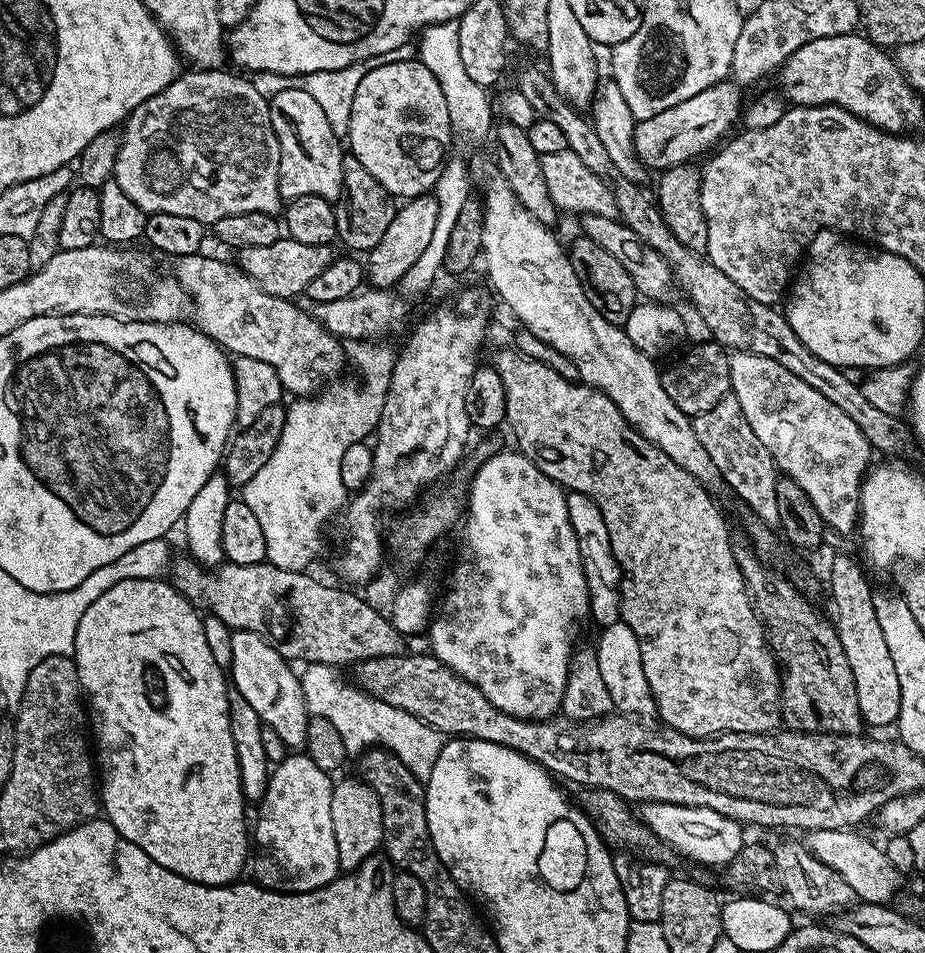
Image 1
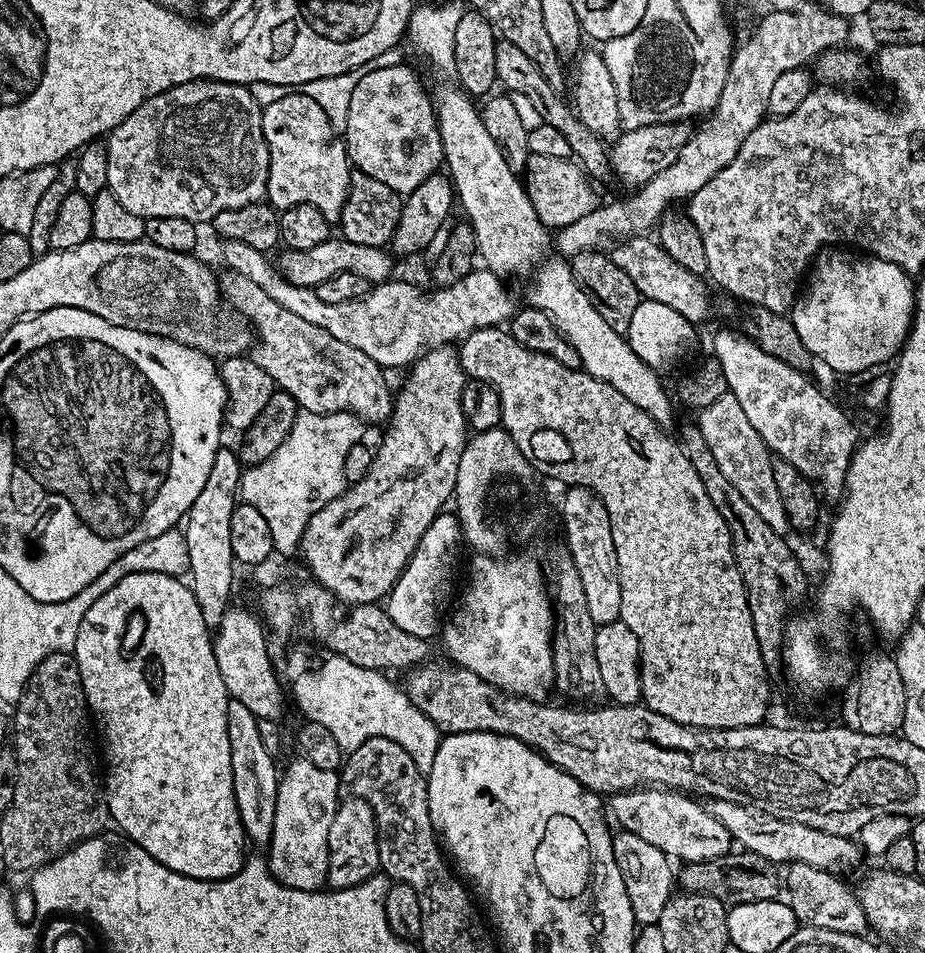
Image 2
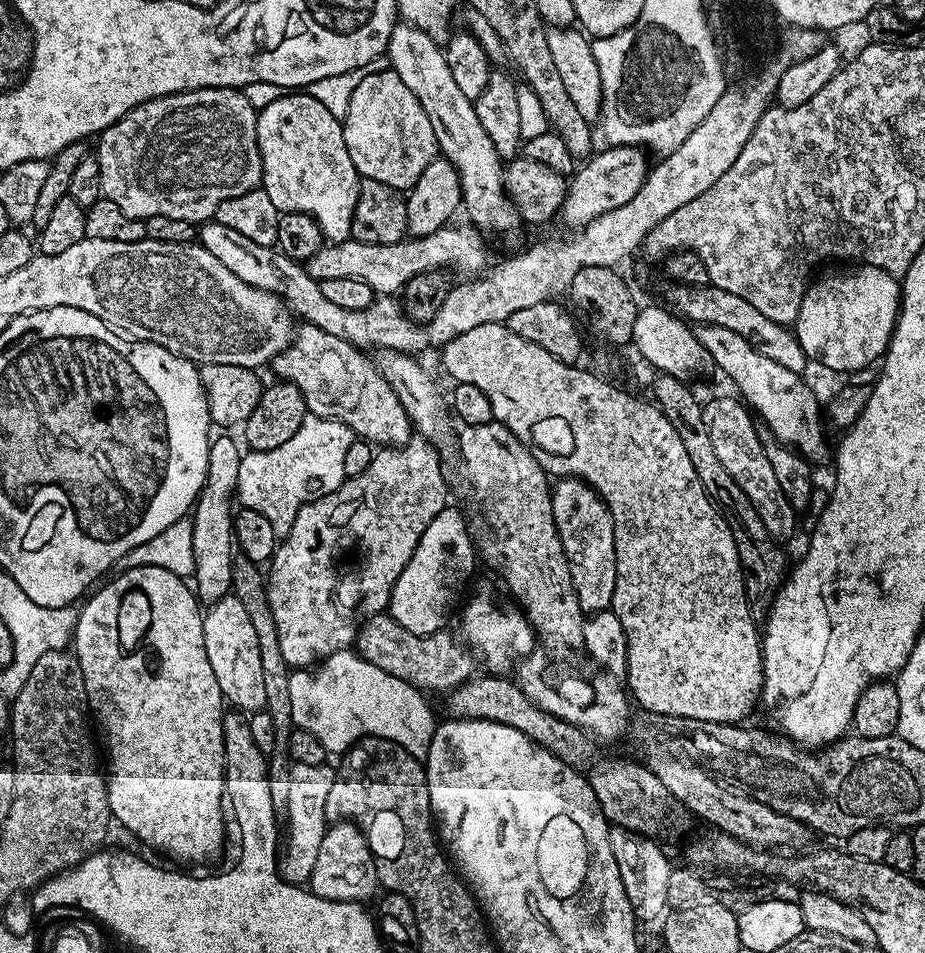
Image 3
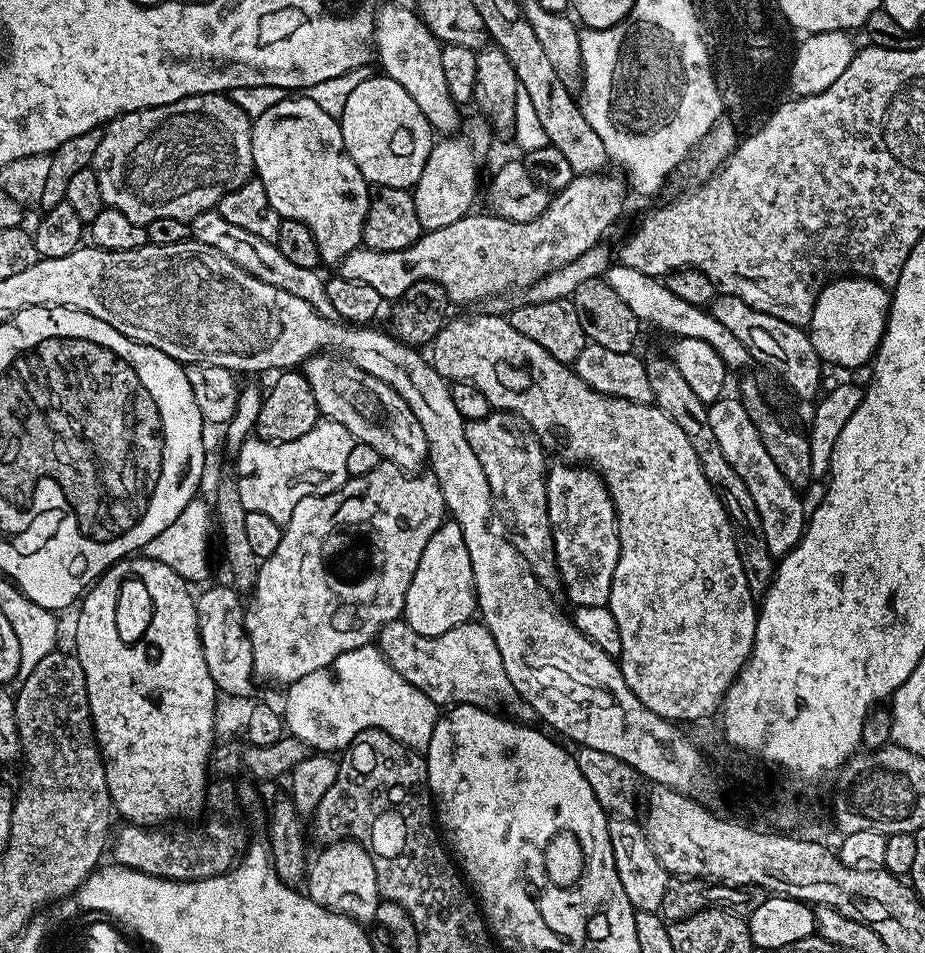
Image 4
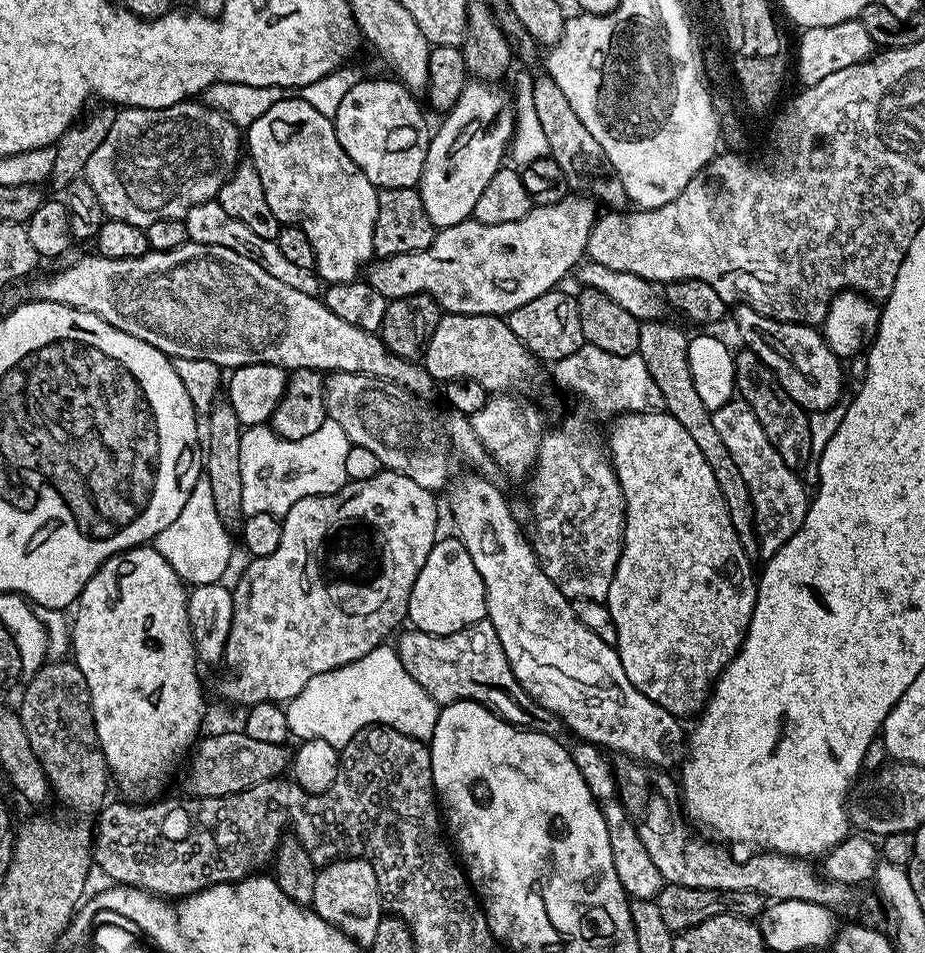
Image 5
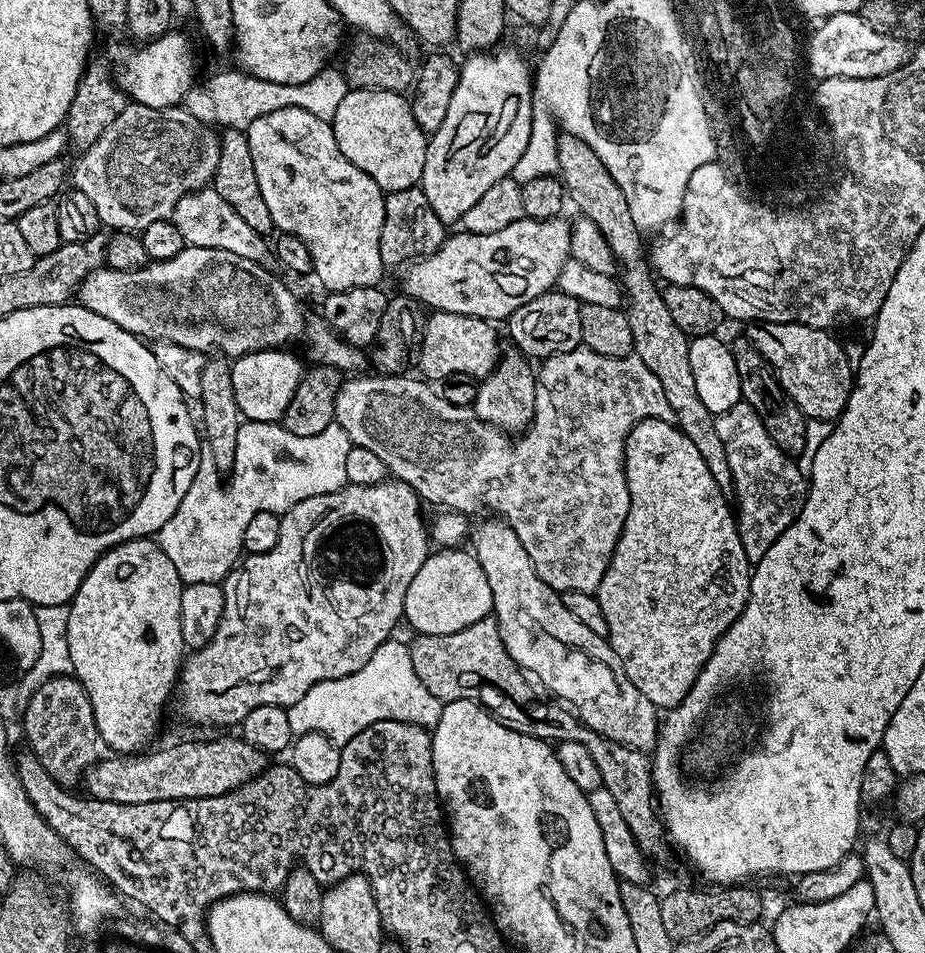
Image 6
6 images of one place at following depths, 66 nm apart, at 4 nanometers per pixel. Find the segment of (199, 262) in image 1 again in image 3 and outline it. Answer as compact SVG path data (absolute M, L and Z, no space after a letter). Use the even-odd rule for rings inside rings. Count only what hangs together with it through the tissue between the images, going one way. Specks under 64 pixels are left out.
M304 322L295 329L288 349L272 361L270 368L277 372L280 380L291 380L294 386L298 386L298 390L302 390L302 398L306 398L311 415L342 422L359 439L367 440L373 446L403 446L413 439L412 421L408 419L402 402L398 402L398 394L394 394L386 378L382 378L373 357L368 357L355 344L334 338L334 334L326 334L326 330L318 330L318 326Z

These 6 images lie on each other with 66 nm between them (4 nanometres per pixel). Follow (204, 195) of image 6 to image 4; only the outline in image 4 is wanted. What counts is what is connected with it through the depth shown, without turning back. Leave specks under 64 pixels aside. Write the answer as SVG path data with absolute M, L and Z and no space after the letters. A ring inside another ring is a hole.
M219 211L203 212L190 221L191 239L202 242L206 246L214 246L226 258L230 258L242 270L254 274L254 278L262 278L262 282L270 282L270 286L278 286L278 290L286 290L286 294L294 294L294 298L302 298L302 302L310 302L318 314L329 318L336 316L334 306L330 306L330 298L326 298L325 277L319 276L321 273L315 268L298 266L295 262L290 262L278 250L275 244L262 242L262 238L254 238L254 234L249 234L247 230L242 230L226 218L220 216Z

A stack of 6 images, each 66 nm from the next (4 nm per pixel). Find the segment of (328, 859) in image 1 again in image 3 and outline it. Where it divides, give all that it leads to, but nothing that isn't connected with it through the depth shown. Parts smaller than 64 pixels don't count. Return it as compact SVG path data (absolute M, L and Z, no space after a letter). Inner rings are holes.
M299 765L292 773L290 795L287 796L289 814L286 819L286 840L288 836L288 845L285 848L283 845L278 852L280 876L287 884L307 885L314 874L314 862L318 862L318 846L322 846L322 838L330 827L330 821L326 818L326 798L330 798L330 786L334 786L336 772L329 768L328 766L316 768Z

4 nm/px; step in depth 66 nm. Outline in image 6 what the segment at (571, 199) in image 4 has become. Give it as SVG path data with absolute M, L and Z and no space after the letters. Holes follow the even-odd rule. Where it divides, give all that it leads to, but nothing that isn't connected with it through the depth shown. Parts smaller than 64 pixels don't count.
M564 218L554 220L522 219L510 222L503 230L494 230L494 234L470 234L463 230L449 235L442 242L437 252L421 256L403 269L403 295L413 296L425 309L432 312L449 312L450 314L466 314L474 318L482 318L489 322L507 321L509 316L518 310L518 306L526 306L534 298L544 292L553 291L554 285L562 274L562 266L572 255L570 246L571 223Z

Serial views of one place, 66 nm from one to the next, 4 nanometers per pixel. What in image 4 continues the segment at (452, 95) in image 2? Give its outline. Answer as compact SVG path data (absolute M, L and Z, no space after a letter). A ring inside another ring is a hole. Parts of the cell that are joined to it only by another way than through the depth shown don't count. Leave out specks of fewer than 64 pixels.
M383 4L379 5L376 14L376 35L374 37L374 52L380 56L380 64L383 75L394 78L394 82L398 82L398 86L402 86L406 90L406 94L410 94L410 98L414 98L414 102L418 102L418 110L422 110L422 114L426 114L428 125L440 134L455 134L461 131L460 124L461 105L456 103L454 97L450 94L450 86L446 86L446 73L442 71L442 54L440 49L442 44L432 36L431 30L427 28L426 22L421 18L420 13L411 7L403 8L400 4Z

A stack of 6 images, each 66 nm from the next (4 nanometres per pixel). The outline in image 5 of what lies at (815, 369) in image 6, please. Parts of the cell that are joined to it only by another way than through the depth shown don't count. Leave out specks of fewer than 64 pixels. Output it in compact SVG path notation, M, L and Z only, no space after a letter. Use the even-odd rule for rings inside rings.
M741 304L735 309L736 332L745 349L752 351L761 359L761 362L769 368L780 383L782 391L788 397L805 409L807 413L824 411L841 403L840 391L844 388L844 368L841 357L836 356L830 350L830 346L824 341L823 335L813 325L795 324L794 322L782 322L754 310L748 304Z

